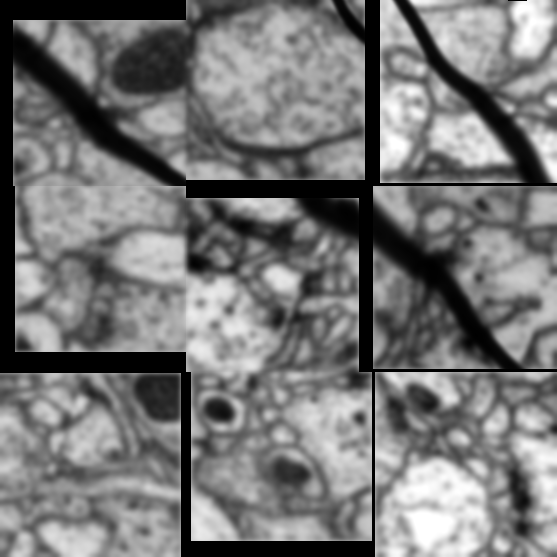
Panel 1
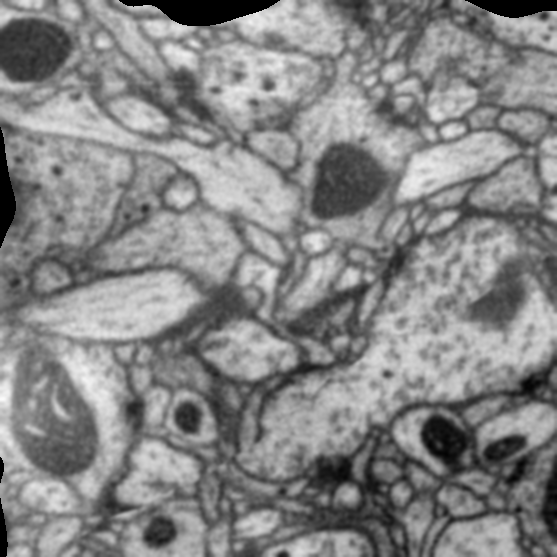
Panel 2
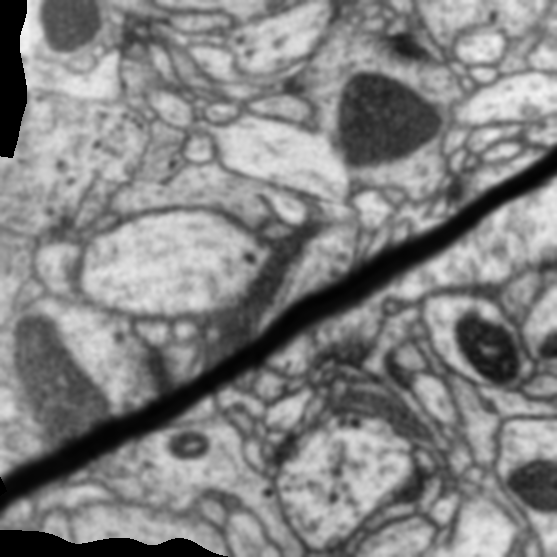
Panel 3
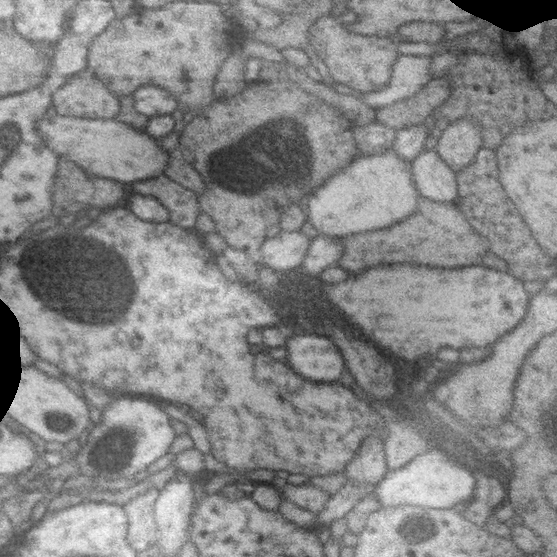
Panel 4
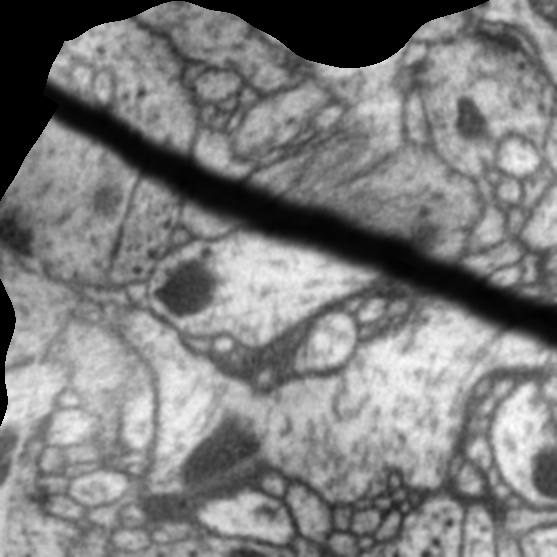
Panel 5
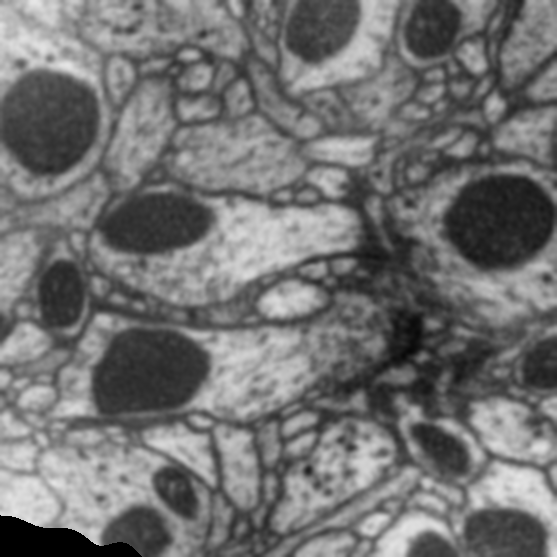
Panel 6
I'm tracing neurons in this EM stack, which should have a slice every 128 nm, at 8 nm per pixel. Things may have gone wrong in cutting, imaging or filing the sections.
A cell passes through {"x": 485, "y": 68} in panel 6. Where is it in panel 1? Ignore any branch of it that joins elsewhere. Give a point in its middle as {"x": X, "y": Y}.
{"x": 535, "y": 19}

